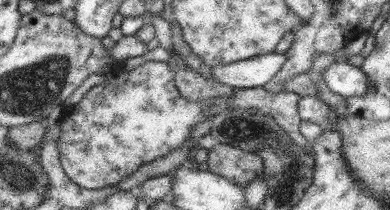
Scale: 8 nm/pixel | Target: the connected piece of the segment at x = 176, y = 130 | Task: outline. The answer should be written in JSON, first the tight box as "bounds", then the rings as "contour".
{"bounds":[55,63,312,190],"contour":[[[144,63],[137,68],[137,74],[139,76],[131,76],[133,80],[115,80],[115,76],[103,74],[101,84],[87,90],[77,104],[66,109],[55,147],[62,172],[73,184],[87,190],[114,185],[133,174],[139,166],[181,149],[195,124],[233,106],[269,116],[298,148],[312,156],[309,142],[298,129],[301,120],[297,114],[297,102],[300,96],[296,93],[280,91],[270,94],[261,87],[245,88],[235,89],[226,98],[188,102],[175,88],[174,72],[167,63]]]}

